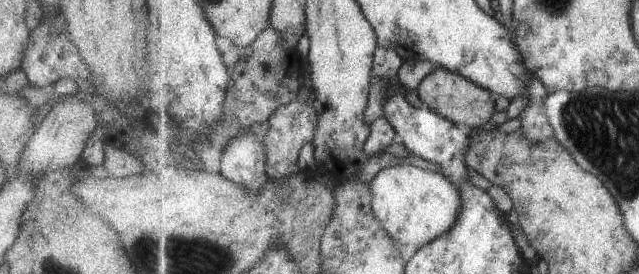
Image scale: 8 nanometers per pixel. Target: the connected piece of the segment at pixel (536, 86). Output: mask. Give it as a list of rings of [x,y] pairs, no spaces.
[[[533,74],[533,81],[529,81],[529,105],[521,111],[518,119],[523,137],[535,143],[543,143],[549,137],[556,137],[553,125],[543,109],[543,101],[549,94],[541,79]]]

